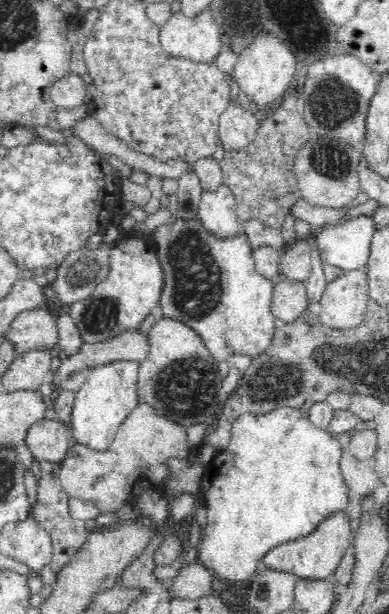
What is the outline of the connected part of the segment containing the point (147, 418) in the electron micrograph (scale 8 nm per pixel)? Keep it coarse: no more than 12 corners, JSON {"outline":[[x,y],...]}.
{"outline":[[138,403],[104,452],[60,462],[69,497],[100,512],[164,490],[187,428]]}

